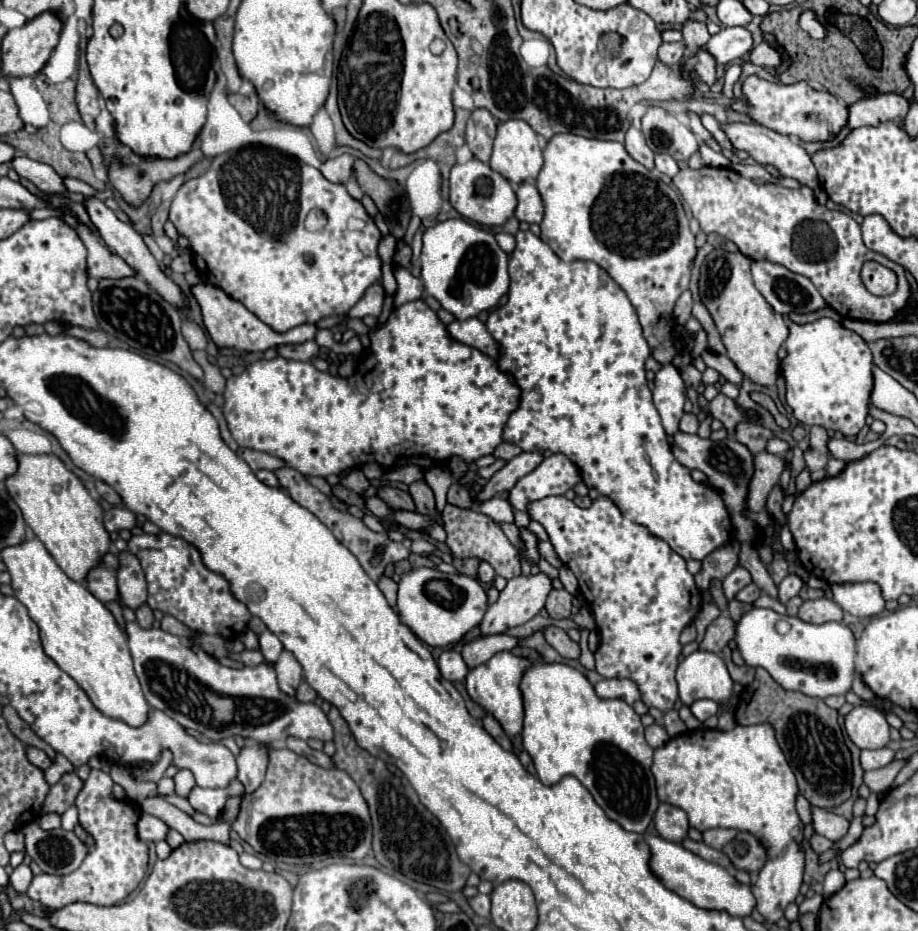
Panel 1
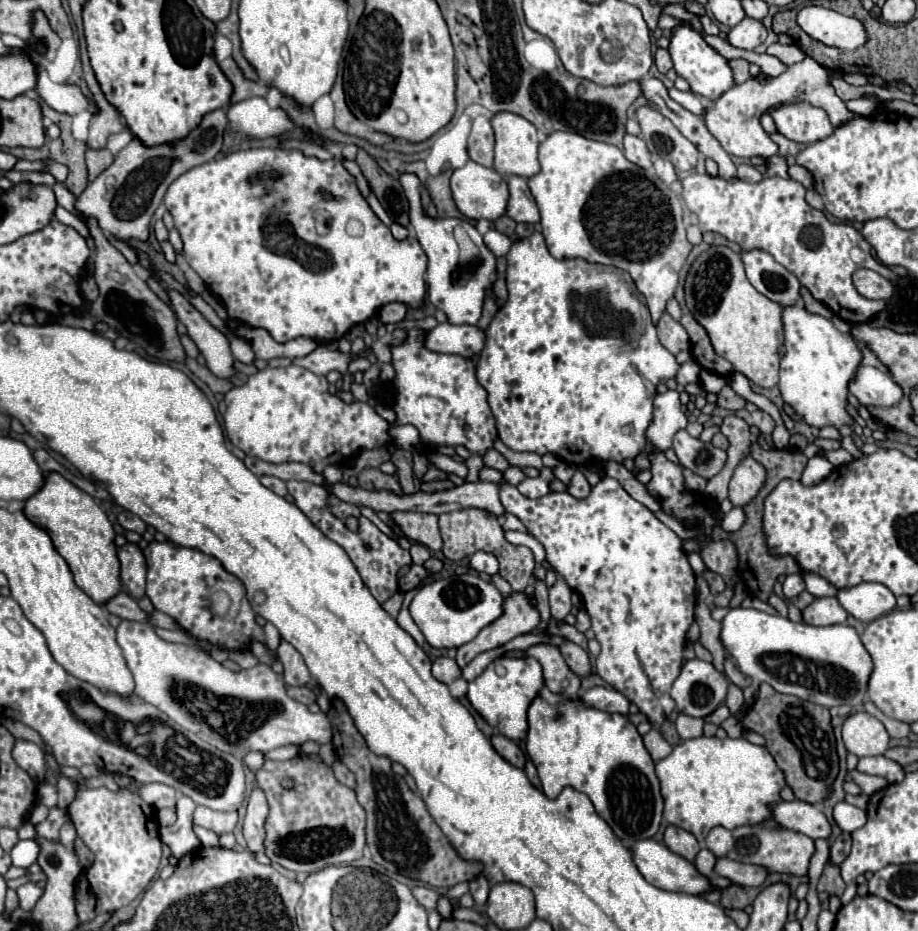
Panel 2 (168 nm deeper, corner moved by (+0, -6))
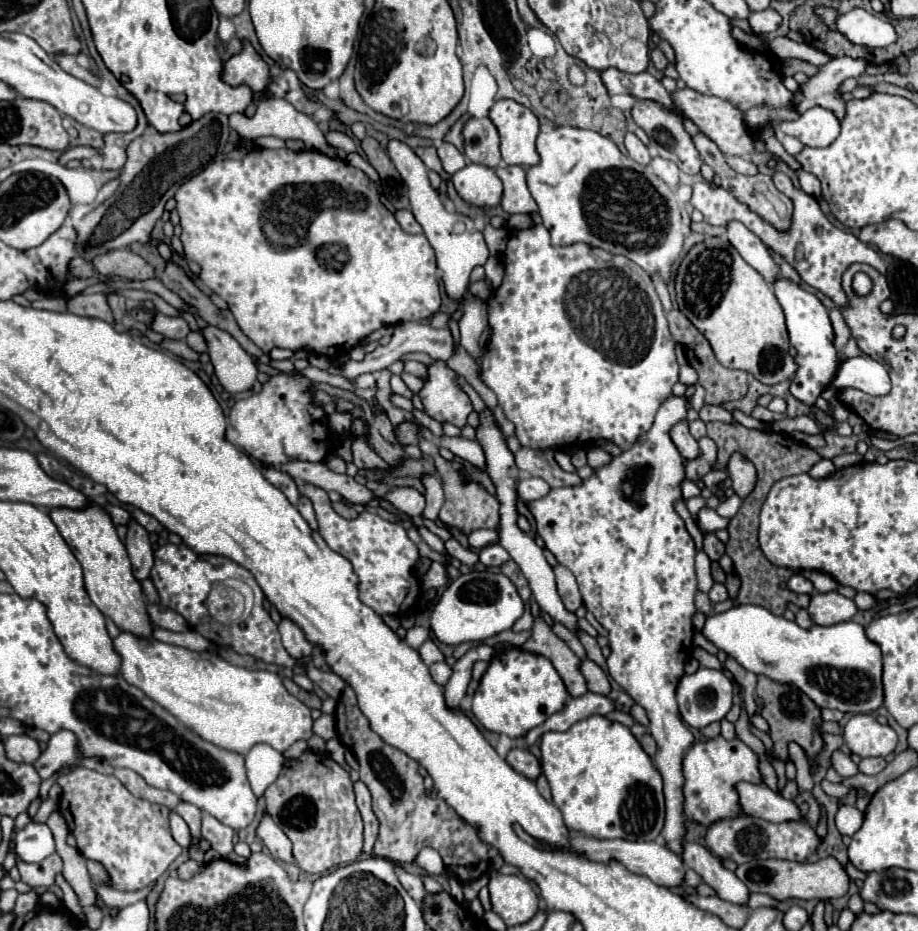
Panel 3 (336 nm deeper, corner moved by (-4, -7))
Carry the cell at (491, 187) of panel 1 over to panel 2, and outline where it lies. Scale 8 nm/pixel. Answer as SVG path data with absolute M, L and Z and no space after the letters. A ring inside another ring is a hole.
M467 161L465 167L455 169L451 175L451 191L457 209L467 217L467 219L487 219L487 221L497 221L507 213L507 199L509 199L509 189L507 181L489 167L483 167L475 161Z

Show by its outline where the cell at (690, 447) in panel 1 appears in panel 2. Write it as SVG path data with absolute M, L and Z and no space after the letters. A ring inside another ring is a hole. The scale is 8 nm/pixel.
M683 429L673 437L673 449L679 457L679 463L703 479L711 479L725 467L727 461L727 451L717 449L711 443L703 443L701 439L687 435Z

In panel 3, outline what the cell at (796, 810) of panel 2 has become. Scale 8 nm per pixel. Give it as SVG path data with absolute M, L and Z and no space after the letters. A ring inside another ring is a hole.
M737 782L735 790L739 794L739 806L743 814L771 820L777 824L783 820L803 820L797 804L773 792L765 782Z

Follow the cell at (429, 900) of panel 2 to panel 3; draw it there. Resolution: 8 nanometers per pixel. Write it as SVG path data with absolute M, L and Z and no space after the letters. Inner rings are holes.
M391 862L391 864L393 864L393 870L395 870L395 874L397 874L401 886L411 894L411 898L413 898L415 902L421 902L423 896L425 896L425 890L423 890L423 882L421 882L421 878L415 876L415 874L409 874L405 868L401 868L401 866L395 864L395 862Z

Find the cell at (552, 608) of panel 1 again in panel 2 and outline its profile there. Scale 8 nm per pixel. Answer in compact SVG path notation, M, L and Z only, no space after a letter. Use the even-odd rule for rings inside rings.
M561 577L549 589L549 607L551 607L553 619L565 619L571 611L571 589L569 589L567 581L563 581Z

